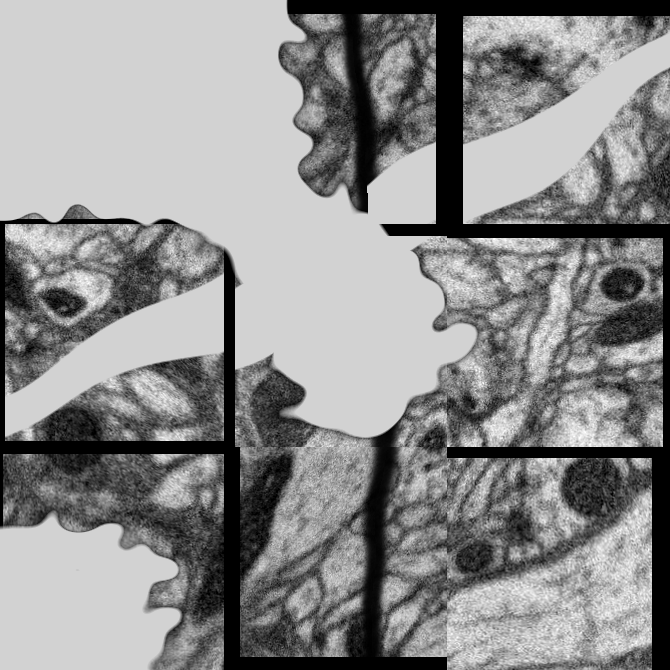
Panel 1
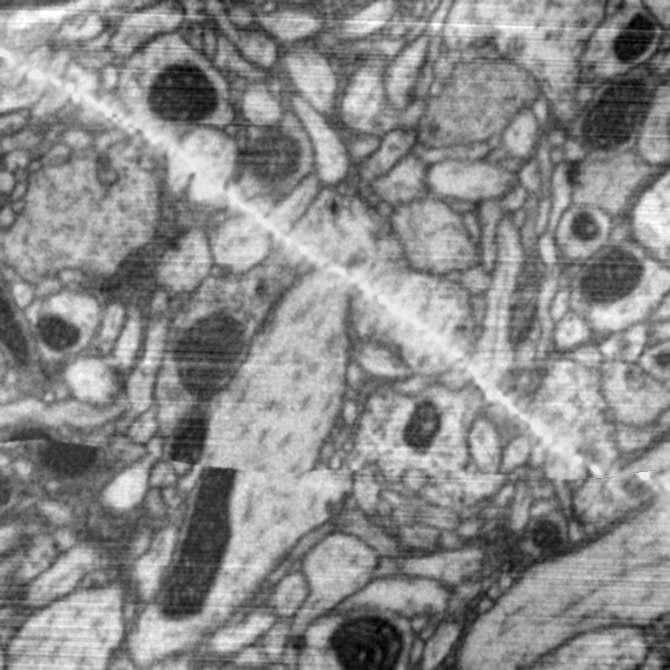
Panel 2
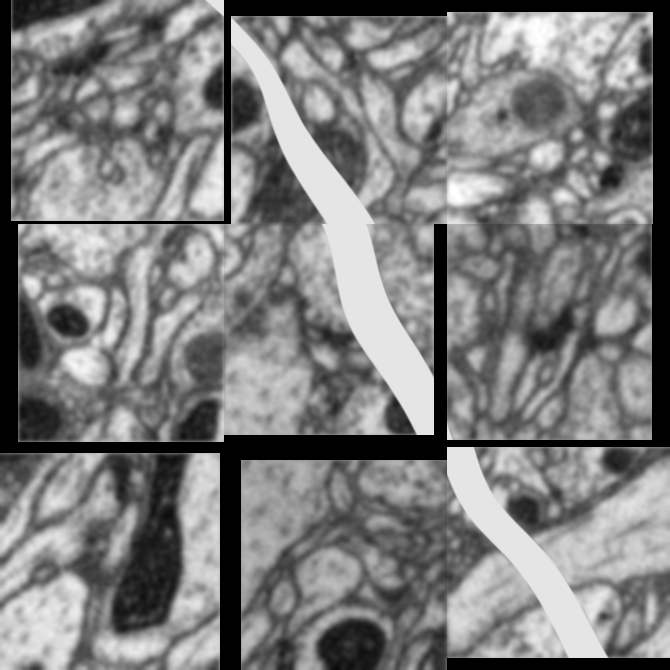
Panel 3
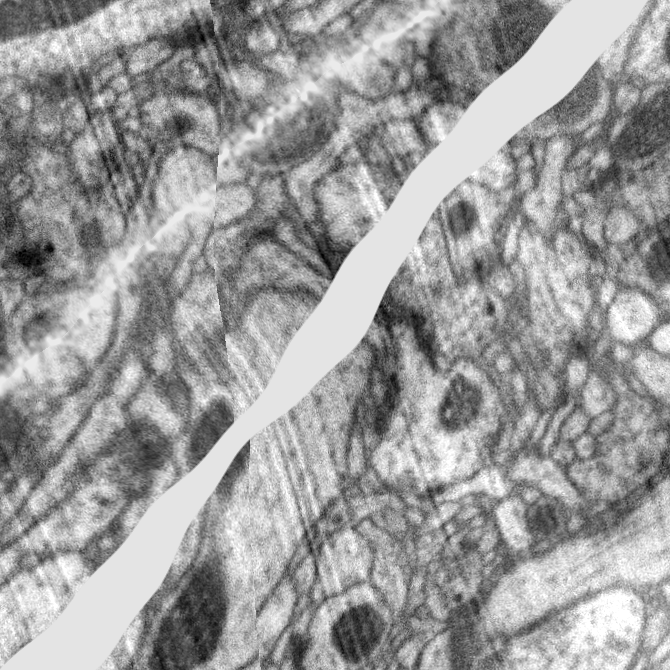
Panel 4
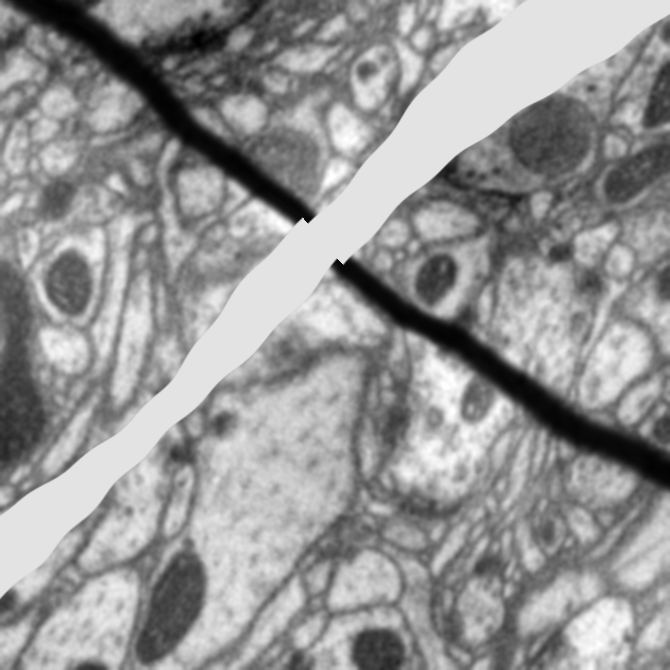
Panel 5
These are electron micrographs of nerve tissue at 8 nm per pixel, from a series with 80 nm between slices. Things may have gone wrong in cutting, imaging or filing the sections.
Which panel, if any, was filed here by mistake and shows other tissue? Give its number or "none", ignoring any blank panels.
none

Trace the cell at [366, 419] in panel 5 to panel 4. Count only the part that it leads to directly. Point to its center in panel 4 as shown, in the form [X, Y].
[356, 458]

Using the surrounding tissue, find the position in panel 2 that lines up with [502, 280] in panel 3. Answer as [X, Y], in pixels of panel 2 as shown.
[479, 295]

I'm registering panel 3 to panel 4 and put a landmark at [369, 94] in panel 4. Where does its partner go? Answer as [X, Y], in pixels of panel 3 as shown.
[396, 160]

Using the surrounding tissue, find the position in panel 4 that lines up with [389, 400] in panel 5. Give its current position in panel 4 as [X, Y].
[374, 392]

